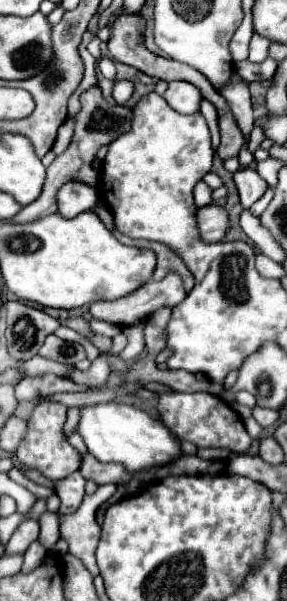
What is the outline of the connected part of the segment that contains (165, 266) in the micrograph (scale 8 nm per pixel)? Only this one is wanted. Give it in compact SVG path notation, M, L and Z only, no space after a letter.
M114 228L114 236L116 236L122 244L126 244L126 246L148 248L148 250L152 250L152 252L156 254L158 264L156 264L156 272L154 272L152 280L162 280L168 272L176 272L178 276L182 276L186 292L192 290L192 286L194 286L194 276L192 276L190 270L184 266L184 262L178 258L178 254L174 254L168 246L162 246L162 244L158 244L158 242L154 244L154 242L148 242L148 240L132 240L132 238L124 236L124 234L120 234L116 228Z

